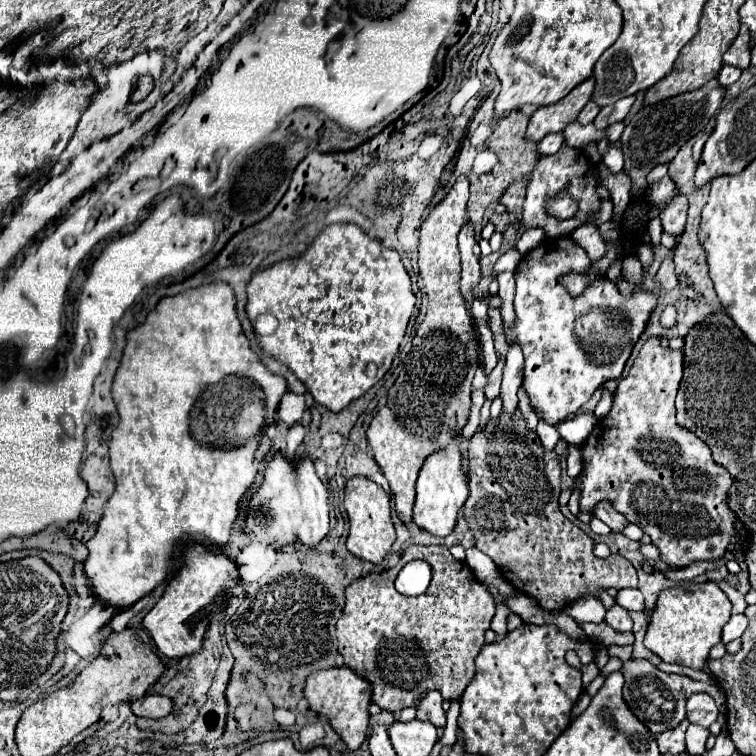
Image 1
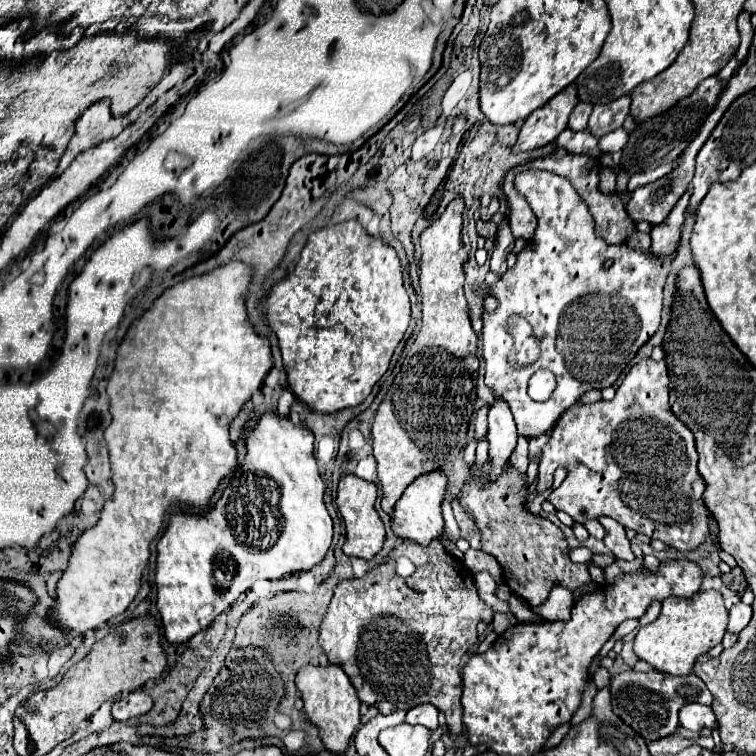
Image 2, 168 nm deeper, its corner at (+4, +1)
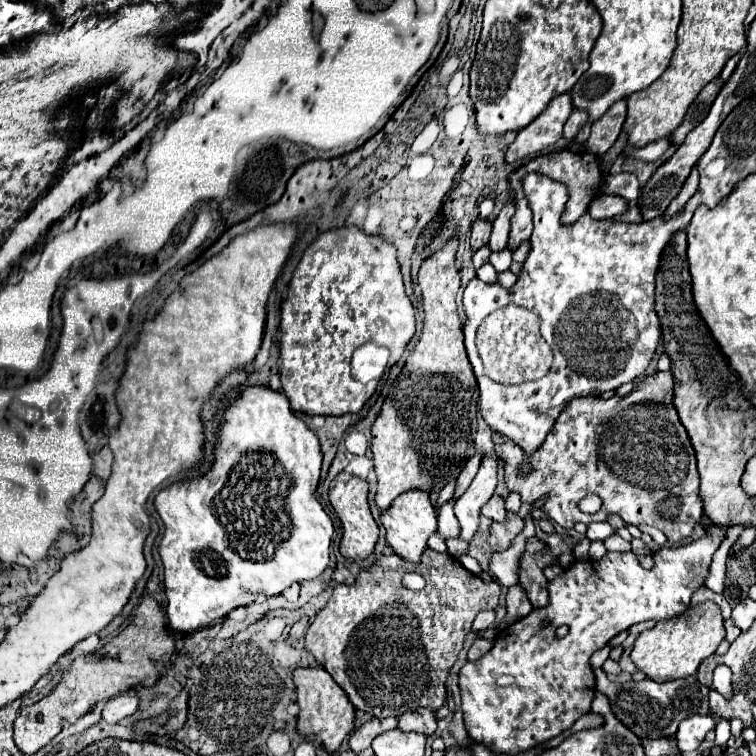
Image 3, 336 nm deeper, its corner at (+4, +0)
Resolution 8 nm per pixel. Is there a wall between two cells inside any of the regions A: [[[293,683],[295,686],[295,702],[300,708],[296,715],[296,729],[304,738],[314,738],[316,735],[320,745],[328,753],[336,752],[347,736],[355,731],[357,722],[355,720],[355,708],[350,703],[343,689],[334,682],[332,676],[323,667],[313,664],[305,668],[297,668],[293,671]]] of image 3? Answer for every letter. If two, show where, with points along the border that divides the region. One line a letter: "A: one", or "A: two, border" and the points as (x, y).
A: one

